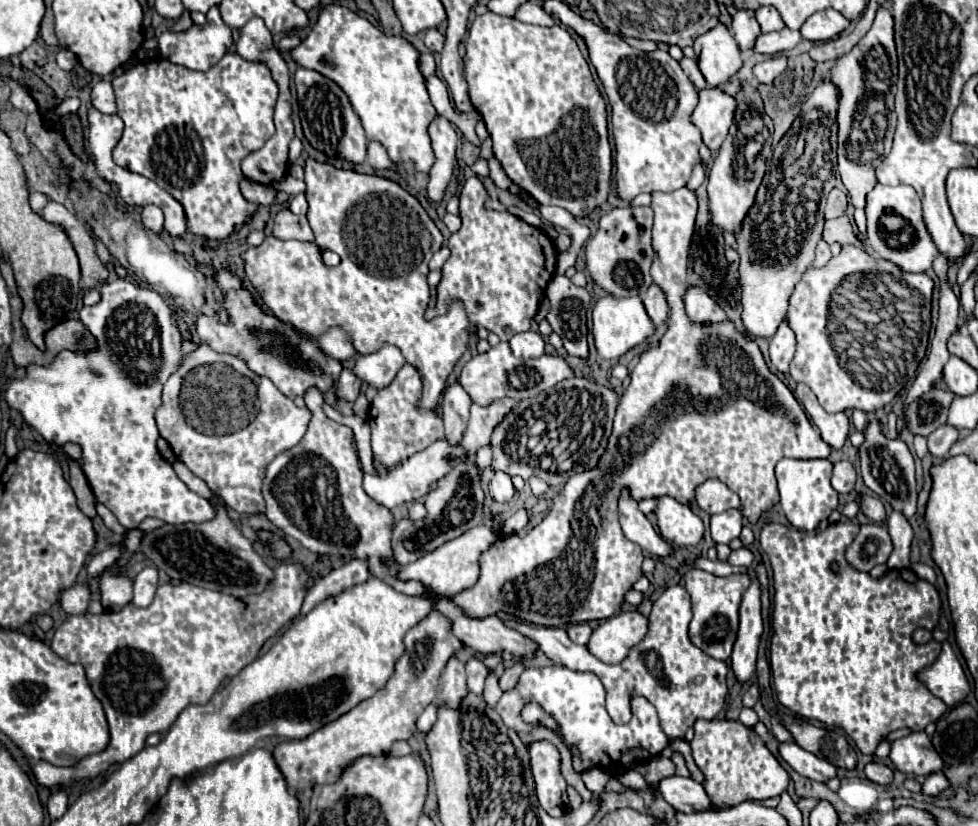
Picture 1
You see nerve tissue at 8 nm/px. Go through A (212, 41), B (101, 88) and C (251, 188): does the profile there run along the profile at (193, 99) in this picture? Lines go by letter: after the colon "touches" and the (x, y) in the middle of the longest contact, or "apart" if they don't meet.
A: touches (188, 67)
B: touches (114, 95)
C: touches (243, 194)

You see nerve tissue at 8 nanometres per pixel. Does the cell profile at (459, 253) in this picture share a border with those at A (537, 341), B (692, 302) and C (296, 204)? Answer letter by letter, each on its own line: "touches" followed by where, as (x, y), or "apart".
A: touches (519, 332)
B: apart
C: apart

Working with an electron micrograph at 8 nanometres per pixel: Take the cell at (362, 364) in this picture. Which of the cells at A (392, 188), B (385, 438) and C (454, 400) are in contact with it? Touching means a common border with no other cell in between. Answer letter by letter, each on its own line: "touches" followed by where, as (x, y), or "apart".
A: touches (393, 345)
B: touches (394, 377)
C: apart

